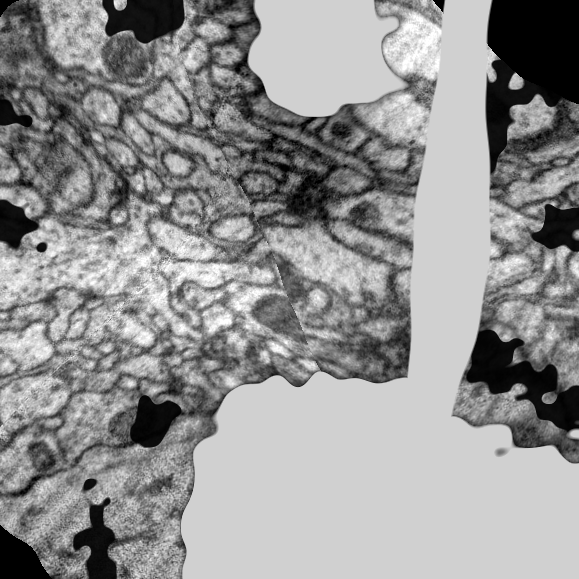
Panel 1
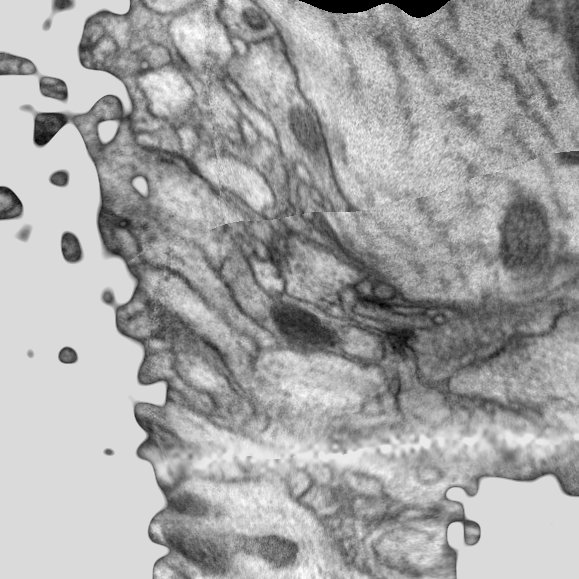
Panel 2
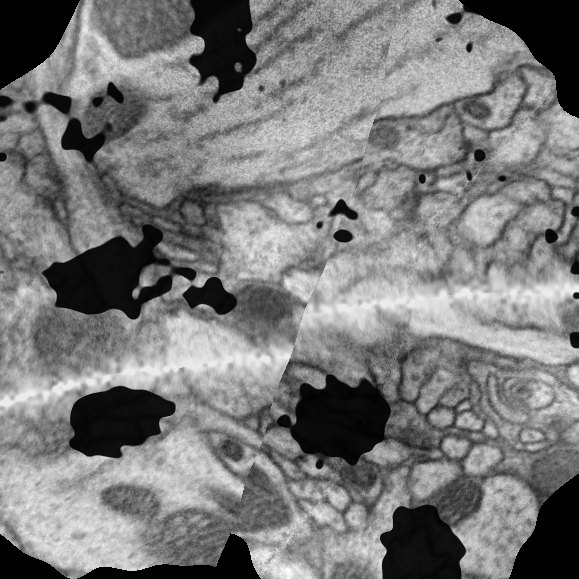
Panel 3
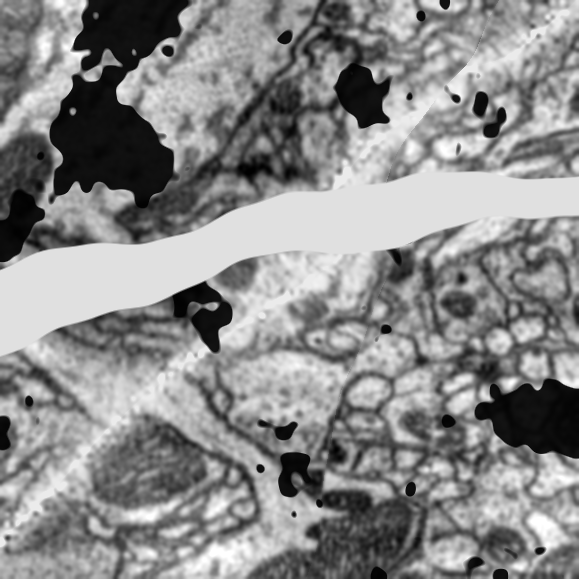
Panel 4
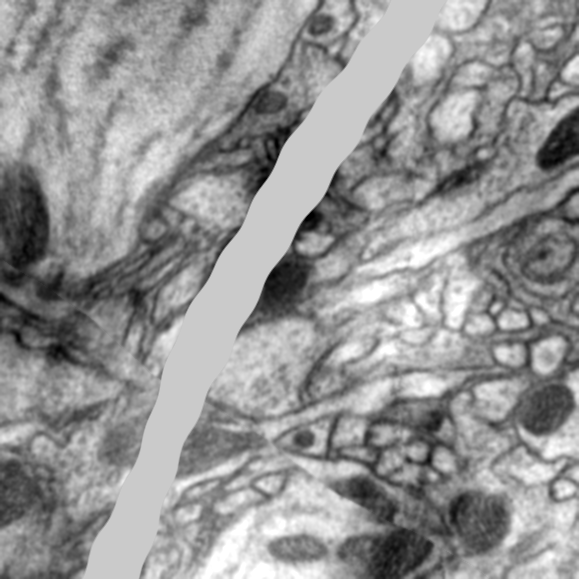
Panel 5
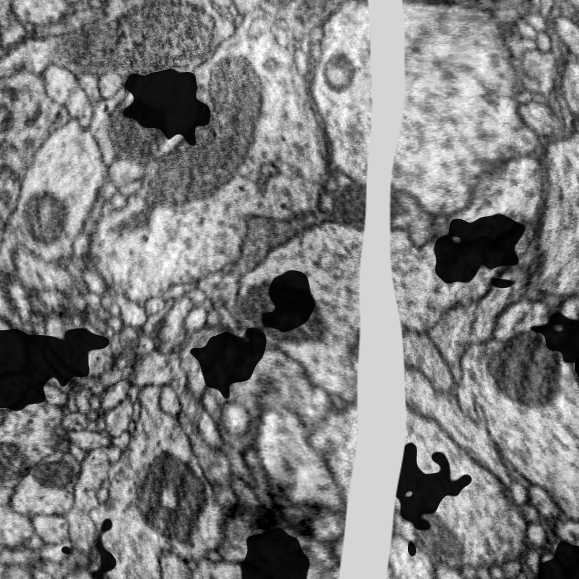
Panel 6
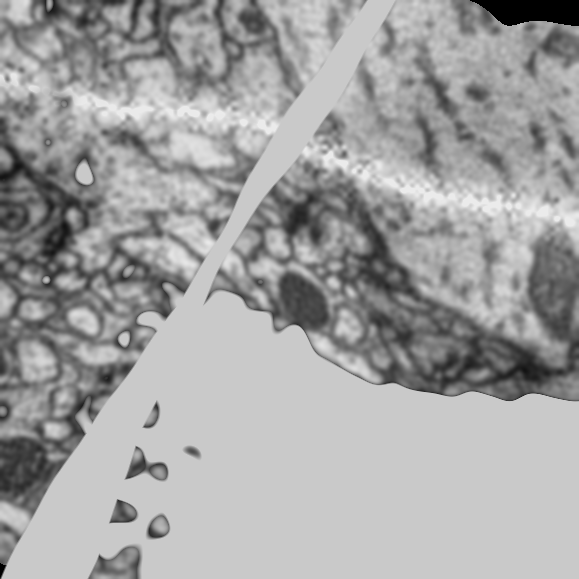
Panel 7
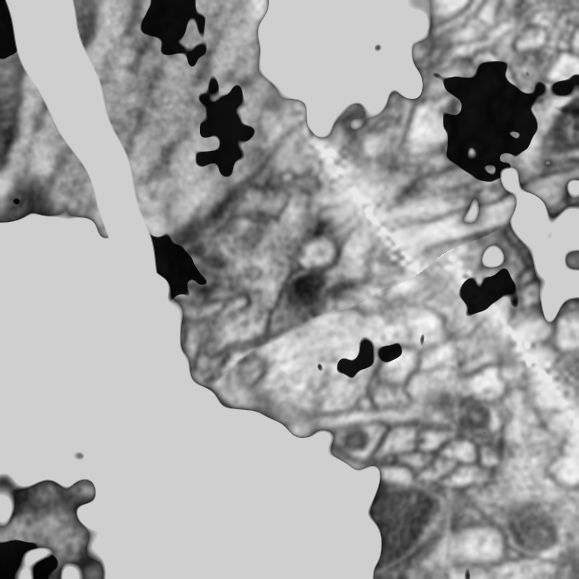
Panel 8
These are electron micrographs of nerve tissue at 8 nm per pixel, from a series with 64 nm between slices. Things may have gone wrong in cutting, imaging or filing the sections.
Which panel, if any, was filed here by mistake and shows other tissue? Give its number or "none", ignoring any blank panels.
6

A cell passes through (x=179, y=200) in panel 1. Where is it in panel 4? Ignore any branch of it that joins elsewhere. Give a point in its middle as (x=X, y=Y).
(x=409, y=284)

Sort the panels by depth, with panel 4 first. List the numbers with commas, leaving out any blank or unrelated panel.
4, 8, 3, 5, 2, 7, 1

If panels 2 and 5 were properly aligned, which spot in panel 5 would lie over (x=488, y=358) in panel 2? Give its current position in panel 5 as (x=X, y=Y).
(x=87, y=366)

